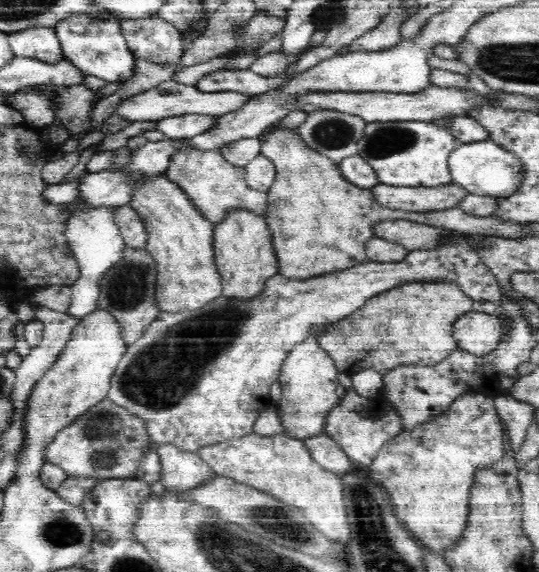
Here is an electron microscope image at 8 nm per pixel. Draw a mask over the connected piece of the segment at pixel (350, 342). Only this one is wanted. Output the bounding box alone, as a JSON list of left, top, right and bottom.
[317,281,473,374]

